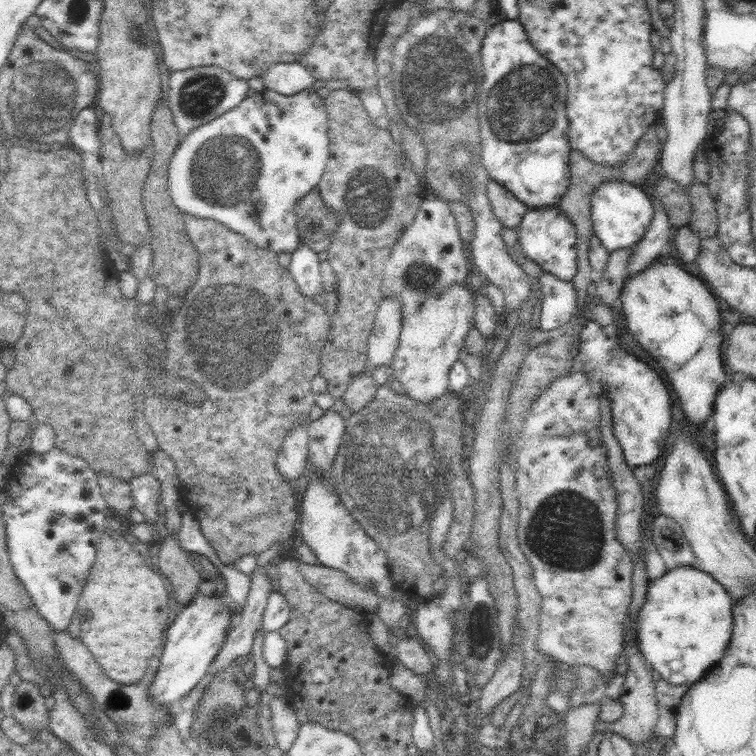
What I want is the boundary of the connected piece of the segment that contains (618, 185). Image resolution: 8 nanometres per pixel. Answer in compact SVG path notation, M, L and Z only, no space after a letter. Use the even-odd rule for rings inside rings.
M616 179L600 183L600 186L596 190L593 190L590 210L594 233L600 239L602 246L610 253L616 250L633 248L638 244L642 240L642 236L650 230L650 224L652 224L652 217L654 216L652 201L639 184Z

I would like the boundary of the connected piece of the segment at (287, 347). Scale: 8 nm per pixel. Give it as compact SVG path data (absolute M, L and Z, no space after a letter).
M193 214L185 217L186 233L190 241L194 243L198 255L200 255L200 268L198 278L192 289L186 292L182 298L182 308L175 311L173 323L167 328L165 338L166 345L166 371L170 375L178 375L178 378L186 378L199 384L205 392L205 398L200 406L194 403L186 403L180 399L174 400L156 391L150 394L144 401L144 416L146 427L156 437L160 450L163 450L170 460L174 461L177 477L179 480L180 500L182 500L190 513L198 519L201 531L208 539L210 546L221 560L221 564L233 564L235 560L254 554L258 556L266 552L275 542L283 542L289 539L294 532L294 524L298 522L298 504L294 497L293 487L279 474L276 468L276 459L284 442L287 432L299 424L307 422L310 410L315 405L314 393L312 392L310 381L320 375L320 356L326 342L331 317L326 313L324 306L320 306L313 298L306 298L300 294L294 277L284 271L279 265L277 254L268 249L257 248L251 244L244 236L238 234L230 227L210 218L202 218Z

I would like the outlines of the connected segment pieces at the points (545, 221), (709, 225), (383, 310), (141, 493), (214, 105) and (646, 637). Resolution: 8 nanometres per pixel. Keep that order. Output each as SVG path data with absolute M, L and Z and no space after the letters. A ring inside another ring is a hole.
M559 204L530 208L516 230L518 242L530 260L536 262L543 272L554 274L564 282L572 282L577 272L576 228Z
M694 177L689 186L689 199L693 206L689 228L700 240L715 237L717 234L717 214L714 199L708 190L708 184L699 183Z
M396 298L383 300L377 310L373 329L368 339L368 361L366 361L366 367L364 367L364 371L360 373L360 376L362 376L362 374L372 376L372 373L375 372L376 368L383 365L390 368L390 364L392 364L394 356L396 356L395 352L399 345L399 336L403 325L402 321L402 302L396 300Z
M154 472L133 476L129 480L133 496L133 506L146 517L146 523L156 526L161 514L156 506L159 503L161 483Z
M216 65L171 71L168 77L168 88L170 88L170 92L167 102L181 137L185 137L194 128L202 126L238 106L248 96L248 90L250 90L248 81L238 79L231 72Z
M683 566L667 570L657 579L650 579L647 597L637 618L637 639L640 652L647 660L650 669L658 672L660 678L670 684L692 684L702 680L706 673L714 668L724 656L732 636L733 602L726 589L715 577L696 566Z

